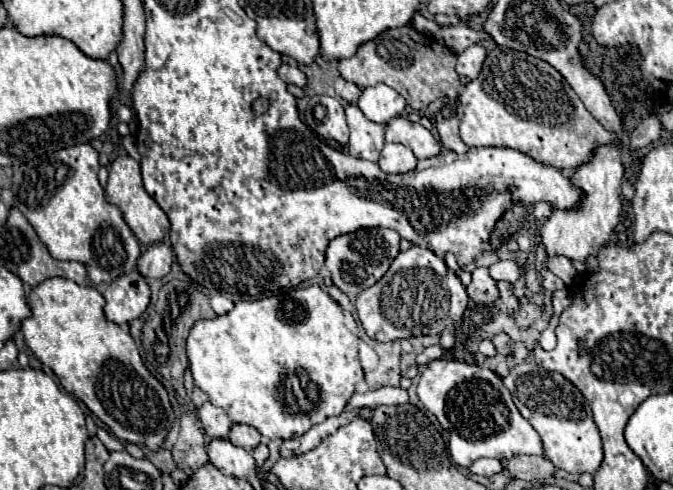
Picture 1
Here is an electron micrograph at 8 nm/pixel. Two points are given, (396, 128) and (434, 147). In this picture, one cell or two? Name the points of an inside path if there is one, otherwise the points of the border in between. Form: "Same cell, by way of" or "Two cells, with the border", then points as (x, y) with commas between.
Same cell, by way of (417, 132)

